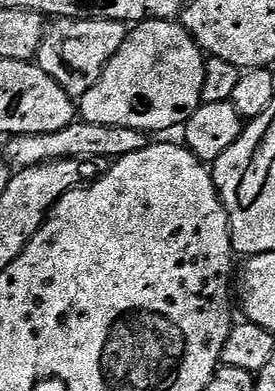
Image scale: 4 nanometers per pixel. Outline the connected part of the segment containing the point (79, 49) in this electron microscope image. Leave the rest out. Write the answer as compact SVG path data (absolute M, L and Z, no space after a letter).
M58 18L42 33L36 63L54 79L68 95L81 98L96 86L104 66L120 50L128 35L128 28L120 20L100 20L97 18Z

